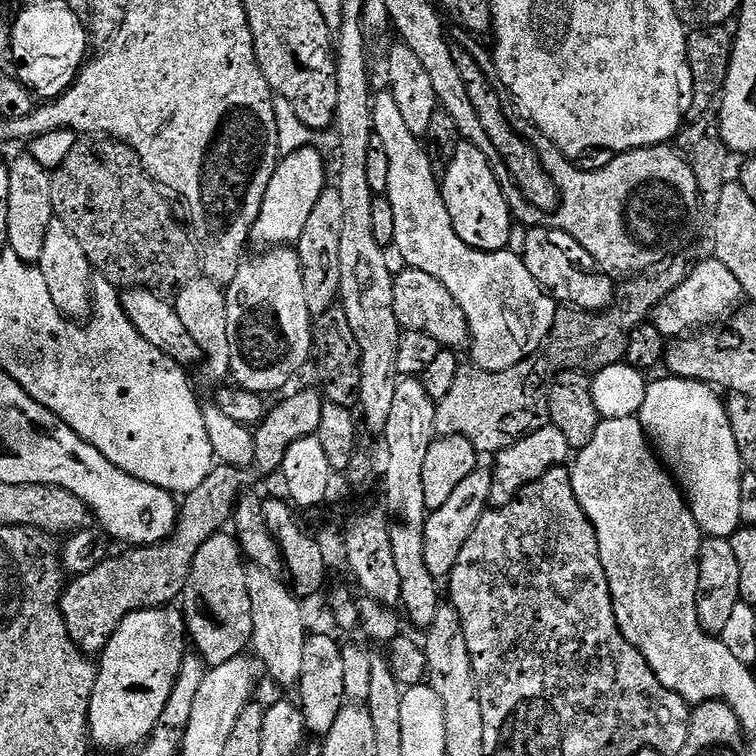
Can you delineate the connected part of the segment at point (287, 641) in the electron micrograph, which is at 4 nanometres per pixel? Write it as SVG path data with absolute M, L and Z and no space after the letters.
M249 563L247 569L246 590L250 590L250 606L254 614L251 651L259 658L267 675L269 672L278 683L299 685L302 650L310 635L310 629L304 625L304 608L300 605L303 603L280 576L270 574L253 563Z

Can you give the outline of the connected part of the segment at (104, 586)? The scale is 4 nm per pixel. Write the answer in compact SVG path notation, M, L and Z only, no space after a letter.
M220 462L213 466L210 474L206 474L205 480L193 492L183 497L176 517L176 530L162 543L129 547L121 556L109 555L108 559L94 566L90 574L82 574L67 581L64 594L60 597L60 609L70 630L72 641L85 654L103 652L112 635L118 630L118 626L130 613L141 612L147 608L162 608L183 597L184 587L190 578L190 570L194 566L198 550L202 550L202 545L210 542L214 534L225 531L229 527L232 515L236 512L236 504L241 498L241 493L245 491L244 472L240 468L243 467L232 462Z

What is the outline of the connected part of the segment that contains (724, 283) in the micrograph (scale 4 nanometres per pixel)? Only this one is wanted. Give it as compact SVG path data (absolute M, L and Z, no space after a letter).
M700 264L697 268L695 265L682 286L678 286L652 311L650 322L665 338L680 338L701 326L711 325L719 321L716 320L719 316L726 315L728 308L735 309L735 304L742 300L738 278L734 278L730 270L723 267L718 270L717 265L712 264Z

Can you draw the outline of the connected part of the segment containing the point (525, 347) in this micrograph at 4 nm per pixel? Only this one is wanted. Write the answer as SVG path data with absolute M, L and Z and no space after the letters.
M390 90L383 91L375 93L372 101L372 117L376 127L375 139L382 142L386 158L390 158L390 178L386 195L390 206L394 206L394 248L400 251L401 258L405 260L403 263L407 267L417 268L438 278L438 282L442 282L442 286L446 286L446 290L454 294L454 302L458 302L458 306L462 306L462 314L466 314L470 349L472 348L471 363L475 367L501 372L527 360L530 356L535 356L541 351L545 341L551 337L557 301L541 288L534 274L526 270L521 257L507 250L480 252L462 242L462 238L458 238L454 222L446 210L444 193L438 183L438 173L431 166L427 147L422 143L421 137L410 134L406 122L402 119L402 110L398 110L398 102L394 102L394 94Z

